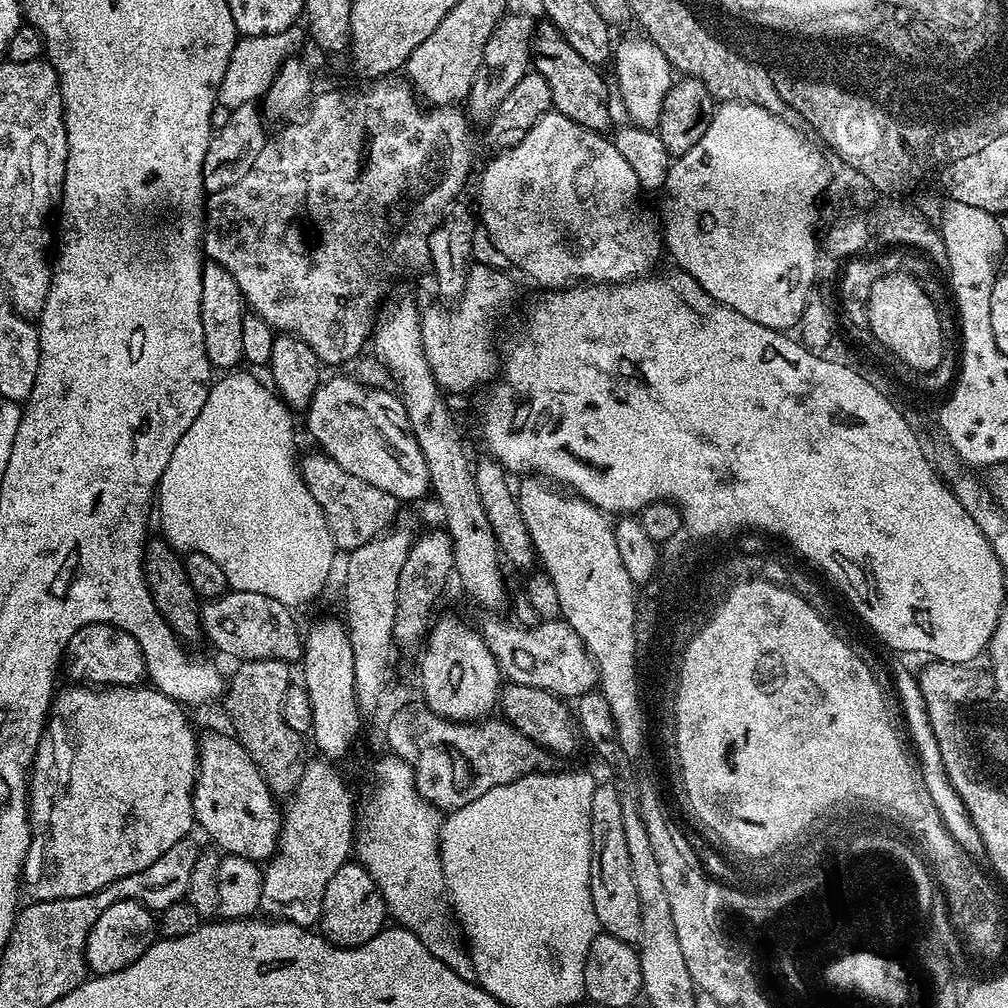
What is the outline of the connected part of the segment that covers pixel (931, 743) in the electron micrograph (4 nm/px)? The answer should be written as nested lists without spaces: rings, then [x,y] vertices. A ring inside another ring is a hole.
[[[898,680],[894,684],[895,691],[900,695],[900,700],[904,703],[904,720],[908,723],[908,728],[912,731],[911,743],[914,745],[914,752],[924,752],[924,757],[919,760],[918,772],[922,777],[922,788],[926,793],[927,799],[930,801],[931,807],[935,808],[940,815],[940,821],[944,824],[944,831],[951,836],[954,842],[958,842],[958,846],[962,846],[962,850],[966,850],[973,858],[984,856],[984,843],[982,842],[982,834],[978,834],[978,830],[970,821],[966,806],[959,797],[957,790],[951,785],[950,778],[943,768],[942,756],[938,750],[938,740],[934,738],[934,732],[928,732],[930,726],[930,718],[927,716],[927,707],[920,708],[920,701],[923,700],[922,694],[916,696],[916,692],[912,692],[912,684],[901,684]]]

